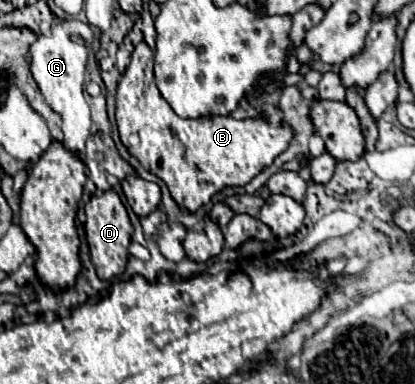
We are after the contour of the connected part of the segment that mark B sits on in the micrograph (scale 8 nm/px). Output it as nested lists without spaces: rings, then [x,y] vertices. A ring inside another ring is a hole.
[[[138,43],[132,53],[130,65],[126,67],[126,71],[118,83],[116,125],[118,125],[120,139],[126,145],[126,149],[130,151],[130,155],[134,155],[150,173],[154,173],[156,177],[160,177],[166,183],[172,199],[186,213],[194,213],[196,209],[200,209],[204,203],[208,203],[212,199],[212,195],[216,195],[224,187],[244,187],[264,167],[272,165],[272,159],[276,159],[282,151],[286,151],[286,147],[294,135],[292,129],[282,123],[270,125],[270,121],[264,117],[246,119],[246,121],[238,121],[230,115],[206,115],[206,117],[198,117],[198,119],[178,117],[172,111],[172,107],[164,101],[164,97],[160,95],[160,91],[154,83],[152,65],[154,65],[152,49],[146,43]]]

